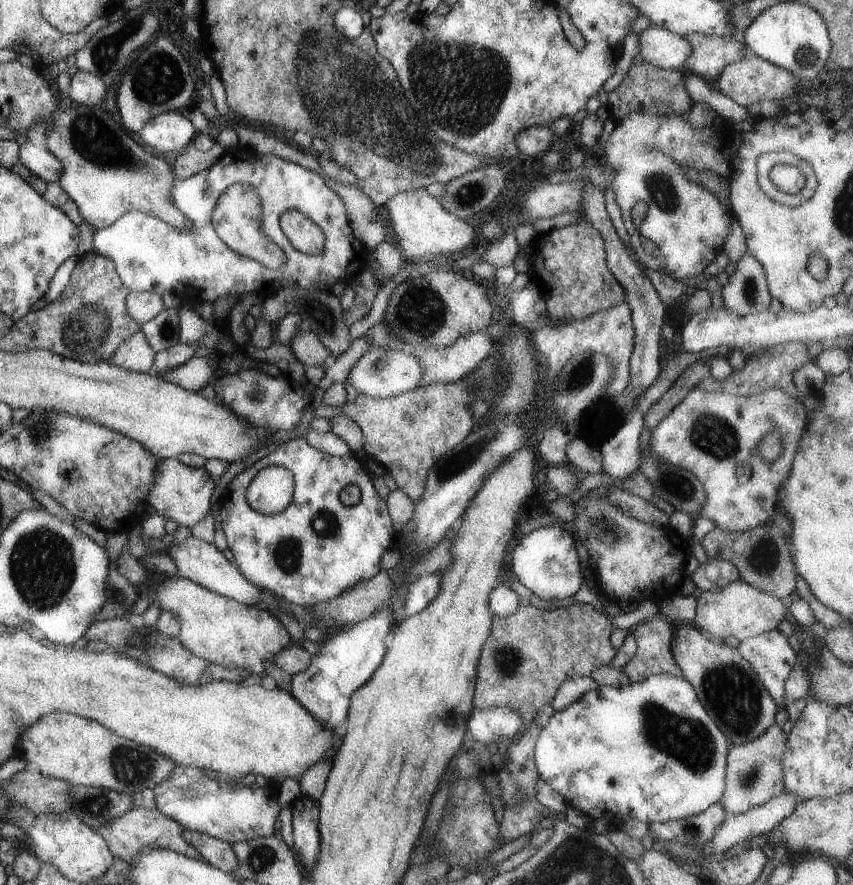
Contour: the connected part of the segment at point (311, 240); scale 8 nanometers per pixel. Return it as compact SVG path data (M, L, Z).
M297 210L286 211L280 224L282 232L296 250L309 253L320 250L325 239L323 232L305 214Z

